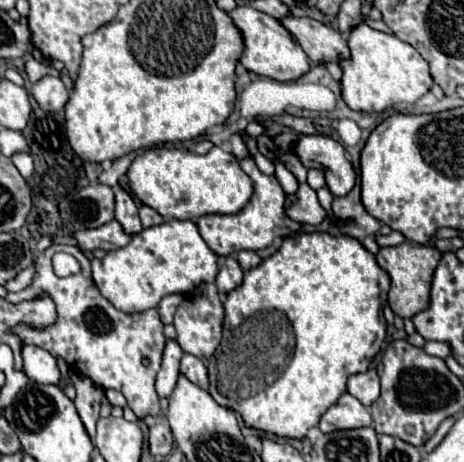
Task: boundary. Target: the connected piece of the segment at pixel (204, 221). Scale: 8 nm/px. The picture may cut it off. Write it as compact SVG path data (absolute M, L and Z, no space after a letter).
M243 159L241 169L251 177L251 181L255 185L255 191L253 191L253 197L249 199L249 203L235 215L203 215L197 219L197 229L203 237L203 241L219 257L227 257L227 255L239 253L243 249L257 251L257 249L271 245L275 237L289 237L299 231L299 223L291 221L283 211L285 191L281 189L277 177L267 177L265 173L261 173L253 159Z

